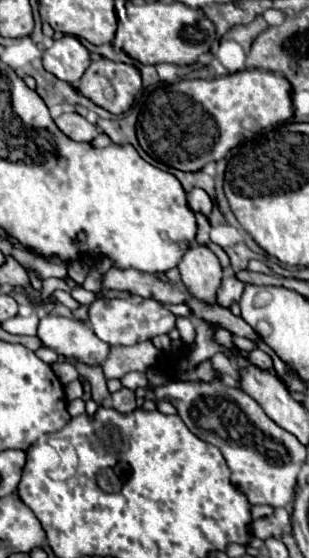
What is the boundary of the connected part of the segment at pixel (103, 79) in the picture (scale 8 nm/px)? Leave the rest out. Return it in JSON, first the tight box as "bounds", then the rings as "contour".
{"bounds":[79,58,141,114],"contour":[[[99,58],[91,62],[91,66],[85,70],[85,74],[79,80],[79,92],[93,100],[97,106],[109,110],[111,114],[123,114],[131,108],[135,94],[141,90],[141,74],[135,66],[123,64],[123,62],[113,62],[107,58]]]}

